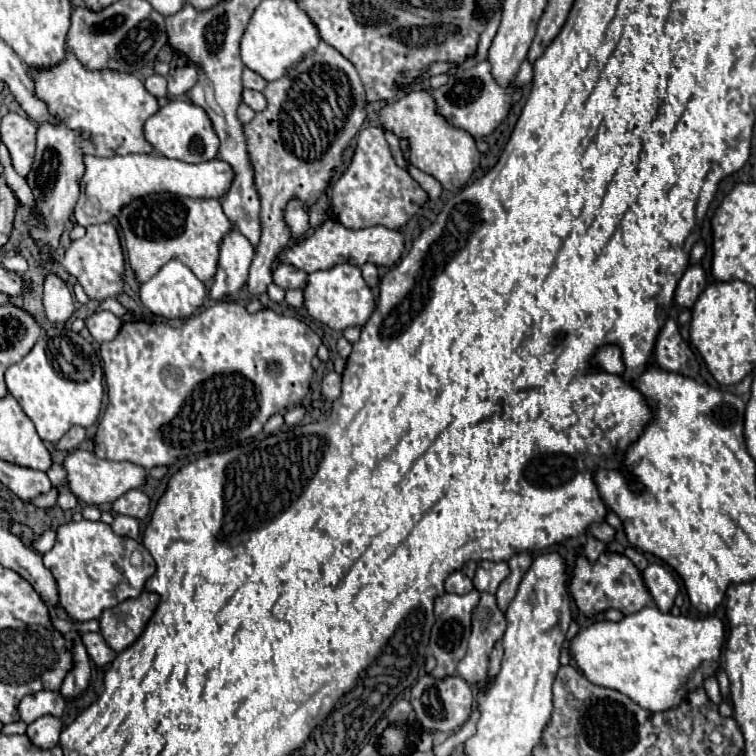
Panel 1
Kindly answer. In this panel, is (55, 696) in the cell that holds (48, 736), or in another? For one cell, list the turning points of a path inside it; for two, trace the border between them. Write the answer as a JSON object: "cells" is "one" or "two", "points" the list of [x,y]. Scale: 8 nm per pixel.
{"cells":"two","points":[[25,725],[30,725],[31,723],[33,723],[33,721],[39,719],[39,717],[44,717],[45,715],[54,715],[55,717],[63,718]]}

